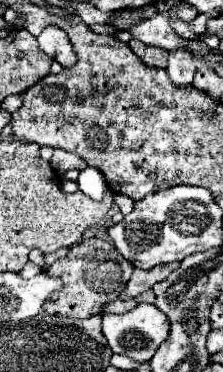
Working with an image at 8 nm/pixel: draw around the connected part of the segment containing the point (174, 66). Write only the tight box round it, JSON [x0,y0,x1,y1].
[166,50,196,86]

